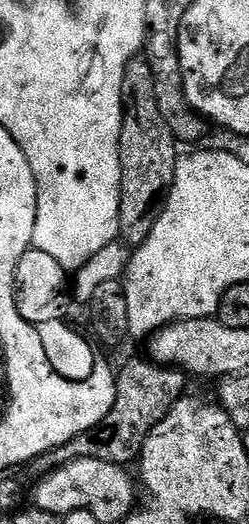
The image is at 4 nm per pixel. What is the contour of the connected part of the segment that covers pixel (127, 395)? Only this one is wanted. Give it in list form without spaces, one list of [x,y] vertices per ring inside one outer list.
[[[145,357],[131,360],[122,371],[116,372],[115,378],[117,381],[115,405],[111,405],[111,413],[107,413],[105,422],[100,427],[94,427],[93,430],[75,437],[67,445],[58,447],[51,455],[54,464],[70,463],[73,459],[105,459],[109,463],[129,465],[132,459],[134,462],[140,456],[151,429],[155,429],[155,425],[159,425],[159,421],[163,421],[163,417],[167,417],[167,413],[171,413],[173,406],[186,394],[186,372],[178,371],[175,367],[162,367],[160,363],[152,362]]]

